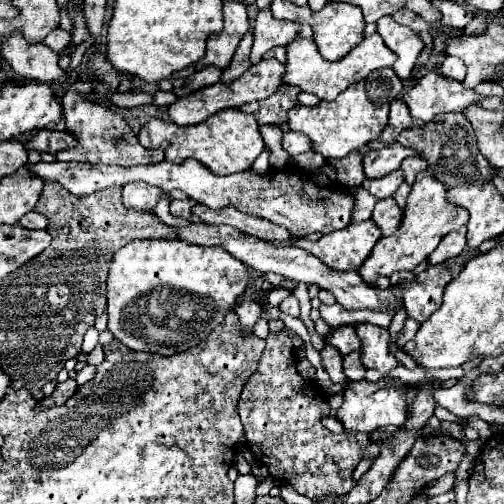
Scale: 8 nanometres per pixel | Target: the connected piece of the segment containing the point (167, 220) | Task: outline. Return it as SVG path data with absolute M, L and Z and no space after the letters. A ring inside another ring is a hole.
M164 193L153 209L154 214L165 224L173 227L184 227L188 225L188 220L184 218L175 217L170 213L169 194Z

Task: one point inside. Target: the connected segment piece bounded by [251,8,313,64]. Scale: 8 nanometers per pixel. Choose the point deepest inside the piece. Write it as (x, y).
(268, 32)

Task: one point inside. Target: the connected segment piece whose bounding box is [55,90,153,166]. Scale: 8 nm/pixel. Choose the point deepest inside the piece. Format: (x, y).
(104, 138)

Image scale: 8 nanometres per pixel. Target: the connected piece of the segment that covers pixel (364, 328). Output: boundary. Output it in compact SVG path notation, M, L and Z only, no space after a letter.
M359 324L357 336L361 338L361 360L363 366L369 370L379 370L387 374L397 368L397 358L389 350L389 330L373 324Z

